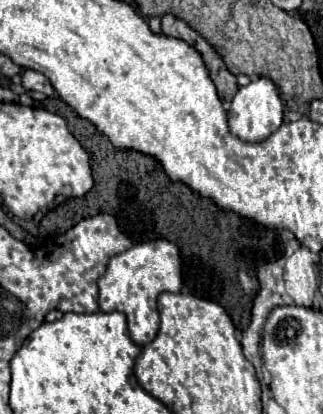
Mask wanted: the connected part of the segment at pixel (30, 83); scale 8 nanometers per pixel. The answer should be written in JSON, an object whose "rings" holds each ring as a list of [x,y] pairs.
{"rings":[[[36,70],[22,72],[22,86],[24,86],[24,90],[36,90],[36,92],[42,92],[46,96],[52,96],[52,92],[54,92],[50,80]]]}

